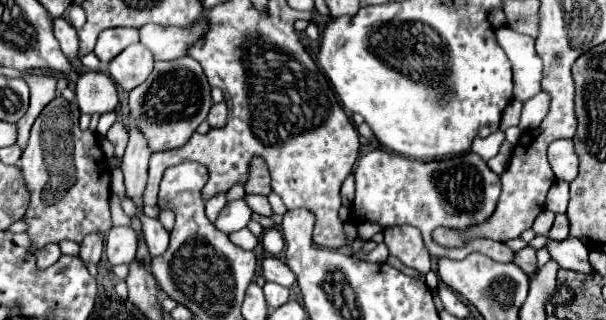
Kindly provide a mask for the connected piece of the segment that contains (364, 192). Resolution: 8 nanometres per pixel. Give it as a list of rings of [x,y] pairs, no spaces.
[[[373,150],[357,160],[353,176],[355,198],[351,212],[361,222],[357,224],[357,228],[363,242],[369,240],[375,232],[383,232],[385,228],[411,224],[421,230],[425,246],[435,258],[449,256],[453,260],[461,260],[469,252],[481,252],[495,262],[513,262],[515,252],[507,244],[489,238],[479,238],[479,242],[467,242],[461,248],[445,248],[433,240],[435,228],[443,226],[463,232],[471,226],[483,224],[495,212],[501,194],[501,182],[499,176],[493,174],[487,162],[481,160],[477,154],[467,152],[455,158],[417,162],[393,152]]]

